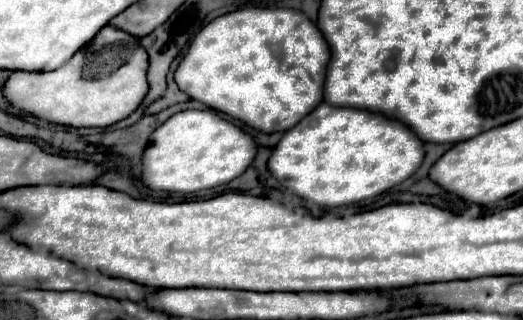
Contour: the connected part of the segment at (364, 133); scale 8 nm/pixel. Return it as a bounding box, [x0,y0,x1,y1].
[268,102,422,206]

